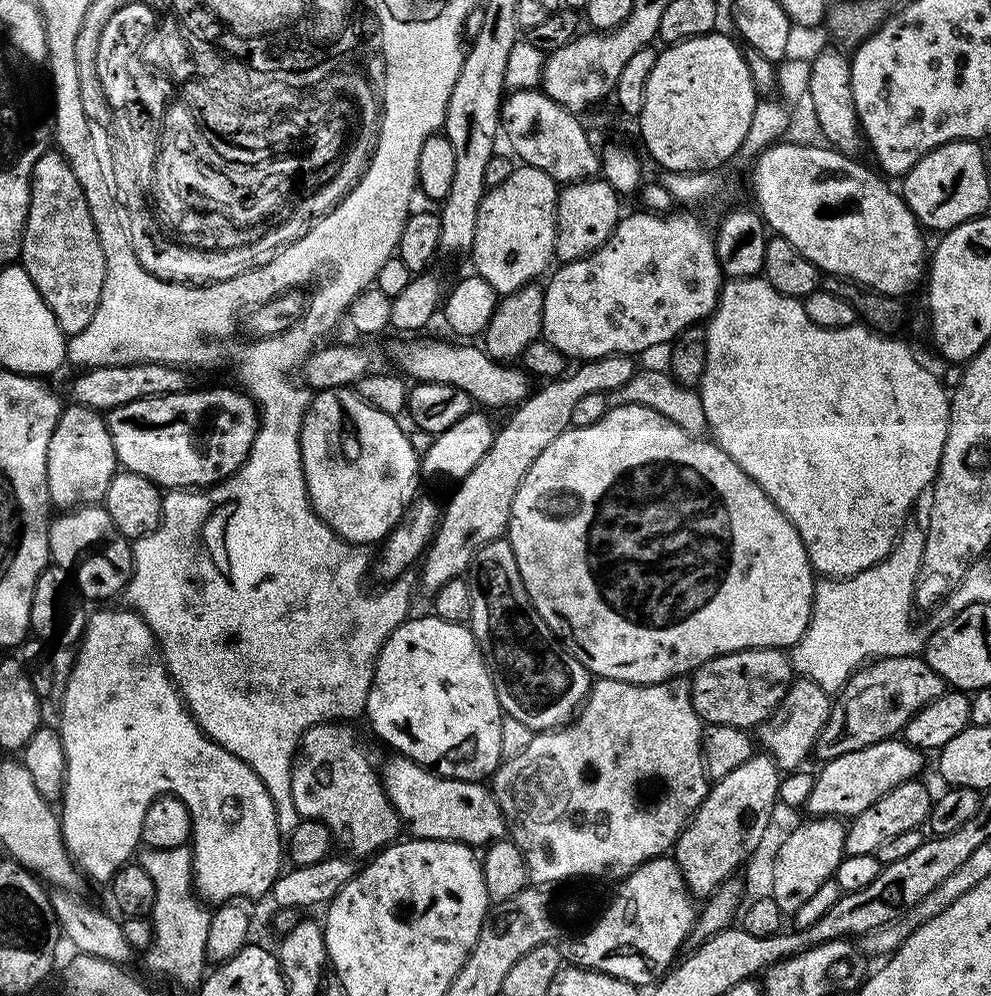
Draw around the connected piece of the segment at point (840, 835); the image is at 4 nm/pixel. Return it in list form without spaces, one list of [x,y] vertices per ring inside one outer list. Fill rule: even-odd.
[[[811,817],[801,821],[786,838],[774,860],[771,897],[786,916],[795,915],[799,906],[810,898],[821,883],[831,879],[846,853],[845,834],[847,827],[839,817]]]

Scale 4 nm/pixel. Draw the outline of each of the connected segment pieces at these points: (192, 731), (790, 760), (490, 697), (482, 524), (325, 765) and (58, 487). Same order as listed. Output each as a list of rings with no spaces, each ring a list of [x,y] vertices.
[[[104,606],[101,612],[96,612],[87,617],[86,620],[86,631],[79,641],[78,649],[80,648],[80,653],[76,656],[76,661],[72,664],[72,673],[68,676],[68,681],[64,684],[64,697],[60,700],[60,724],[58,723],[58,731],[60,733],[60,737],[62,738],[62,750],[64,751],[64,757],[66,758],[66,766],[64,767],[64,791],[58,801],[58,815],[60,818],[60,833],[64,835],[64,845],[68,848],[68,853],[72,856],[72,861],[77,866],[77,869],[85,877],[88,876],[92,880],[104,880],[104,882],[111,881],[112,875],[122,867],[122,865],[129,863],[130,857],[128,856],[132,852],[132,848],[128,845],[128,812],[132,812],[132,828],[139,830],[142,826],[142,818],[146,814],[146,810],[150,805],[157,800],[160,796],[176,796],[180,799],[183,804],[186,806],[186,810],[190,814],[190,818],[192,819],[192,834],[190,837],[190,851],[192,853],[192,874],[194,877],[194,887],[201,899],[201,901],[207,902],[212,906],[219,906],[227,903],[228,901],[239,901],[241,898],[245,898],[244,896],[249,896],[250,899],[256,900],[259,896],[267,897],[269,893],[272,891],[272,883],[279,878],[282,865],[280,865],[280,859],[283,861],[286,856],[286,848],[282,843],[282,833],[280,827],[278,826],[278,818],[276,817],[276,807],[274,806],[274,802],[272,801],[272,795],[268,793],[266,790],[266,786],[262,782],[262,778],[258,778],[258,774],[254,774],[254,770],[247,764],[246,762],[242,762],[242,758],[238,758],[234,754],[230,754],[230,750],[226,750],[222,745],[214,743],[209,736],[202,731],[200,728],[200,723],[193,718],[192,713],[188,710],[188,705],[184,703],[182,697],[180,697],[180,689],[176,687],[172,682],[172,677],[168,674],[168,667],[164,665],[164,658],[160,654],[160,646],[156,643],[156,636],[150,630],[150,626],[144,619],[140,616],[139,612],[135,610],[127,610],[128,612],[123,612],[120,608],[108,608],[112,606]]]
[[[803,678],[793,679],[779,706],[755,729],[754,736],[759,747],[761,744],[764,747],[761,749],[777,761],[785,773],[797,771],[803,765],[800,763],[807,756],[813,755],[818,734],[822,726],[826,726],[828,716],[832,713],[832,702],[833,697],[826,690],[822,690],[818,682]]]
[[[434,614],[427,615],[420,616],[417,620],[409,618],[403,624],[399,624],[388,636],[388,641],[382,646],[380,656],[376,660],[376,672],[372,676],[366,720],[372,723],[373,730],[399,755],[408,756],[416,763],[424,765],[425,768],[432,769],[440,776],[449,776],[455,780],[475,780],[480,782],[485,779],[483,776],[491,777],[502,763],[500,754],[500,747],[502,746],[502,726],[500,725],[502,709],[496,697],[492,676],[488,672],[488,663],[484,661],[484,655],[481,654],[480,648],[476,644],[476,637],[472,635],[465,625],[446,622]]]
[[[616,352],[612,356],[599,356],[596,360],[577,363],[576,369],[573,367],[556,380],[547,381],[540,386],[544,388],[537,387],[507,413],[508,421],[495,429],[492,445],[482,462],[478,462],[478,466],[474,466],[474,470],[455,485],[456,493],[449,498],[448,505],[443,505],[436,534],[419,565],[419,591],[421,588],[427,594],[435,594],[446,582],[461,579],[471,569],[476,551],[507,533],[514,494],[522,478],[526,478],[526,470],[530,470],[534,458],[538,458],[538,454],[542,454],[558,434],[569,428],[574,406],[585,394],[607,394],[626,386],[638,370],[638,364],[632,360],[635,359],[631,355]]]
[[[325,722],[306,729],[292,762],[290,790],[301,818],[325,824],[333,841],[340,843],[345,853],[368,858],[399,837],[396,835],[400,828],[402,832],[402,821],[384,792],[377,765],[372,765],[355,730],[346,725]]]
[[[73,403],[61,411],[48,447],[48,499],[57,509],[100,504],[118,471],[107,419],[99,411]]]

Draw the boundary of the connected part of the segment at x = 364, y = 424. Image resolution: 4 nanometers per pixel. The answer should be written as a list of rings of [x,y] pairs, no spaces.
[[[351,387],[346,388],[321,388],[312,397],[311,404],[308,405],[308,413],[304,416],[304,421],[300,427],[300,453],[302,454],[302,466],[304,467],[304,477],[306,478],[306,486],[308,487],[308,501],[312,504],[312,509],[320,516],[320,519],[336,533],[337,536],[348,541],[349,544],[359,544],[361,546],[375,545],[377,542],[383,541],[388,533],[399,524],[405,512],[408,511],[409,504],[417,499],[418,491],[416,487],[422,484],[422,473],[420,470],[420,456],[418,448],[412,445],[412,440],[406,433],[400,429],[397,417],[390,413],[384,413],[380,409],[376,409],[359,395],[356,390]]]

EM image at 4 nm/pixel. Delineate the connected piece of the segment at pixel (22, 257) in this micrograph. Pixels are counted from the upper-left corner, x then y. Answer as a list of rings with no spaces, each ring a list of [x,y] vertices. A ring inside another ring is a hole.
[[[49,150],[38,158],[30,179],[32,197],[28,203],[28,217],[24,223],[24,241],[20,244],[19,263],[29,274],[37,293],[44,299],[44,304],[56,319],[66,337],[78,334],[90,326],[90,318],[94,318],[94,310],[98,310],[98,302],[104,293],[106,278],[106,258],[102,250],[102,242],[94,230],[94,218],[90,218],[90,210],[86,206],[86,194],[74,178],[74,170],[70,170],[68,161],[59,151]]]

